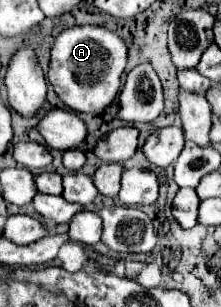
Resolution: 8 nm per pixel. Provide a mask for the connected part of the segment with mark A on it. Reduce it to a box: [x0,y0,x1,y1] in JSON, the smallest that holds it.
[47,25,127,113]

